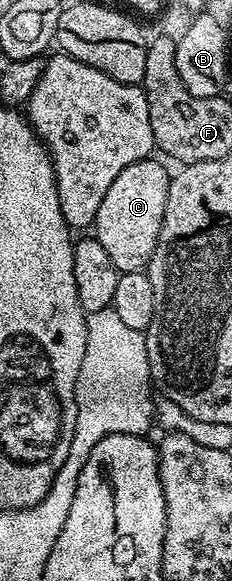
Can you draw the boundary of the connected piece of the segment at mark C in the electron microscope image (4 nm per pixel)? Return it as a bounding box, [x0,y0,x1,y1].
[94,158,170,273]

